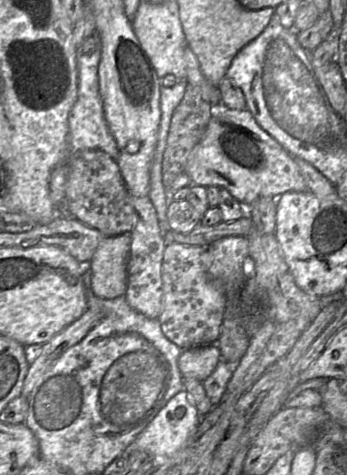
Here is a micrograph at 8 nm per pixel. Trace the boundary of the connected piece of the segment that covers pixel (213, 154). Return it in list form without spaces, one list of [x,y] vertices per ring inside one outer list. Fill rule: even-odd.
[[[223,104],[213,105],[212,117],[204,135],[189,154],[185,173],[196,185],[225,187],[235,199],[246,206],[244,216],[248,216],[247,208],[260,198],[273,197],[278,199],[288,191],[303,192],[307,190],[295,158],[260,127],[250,111],[247,108],[231,110]]]

